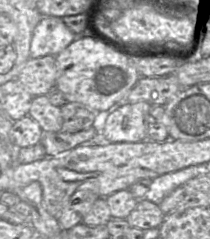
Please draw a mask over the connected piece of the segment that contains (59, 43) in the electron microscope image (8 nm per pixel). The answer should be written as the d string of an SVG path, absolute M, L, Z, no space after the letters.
M43 17L33 31L30 43L30 58L47 55L56 56L76 37L77 35L66 26L62 18Z

